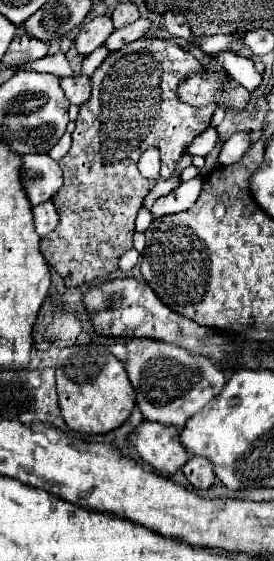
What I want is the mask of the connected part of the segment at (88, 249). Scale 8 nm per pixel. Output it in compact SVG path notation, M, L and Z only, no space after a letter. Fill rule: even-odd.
M143 37L129 45L123 45L119 51L113 51L105 57L105 61L95 69L91 75L93 93L87 103L81 105L77 127L73 131L73 143L69 153L59 161L65 183L53 195L53 203L61 215L61 221L55 231L41 239L41 253L45 255L47 263L63 277L67 287L91 283L97 279L105 279L109 273L117 269L119 257L133 247L133 233L135 233L135 217L137 211L143 207L145 195L153 189L155 181L141 177L137 169L137 161L141 153L149 147L157 147L161 155L161 177L169 177L185 153L187 143L191 143L199 133L203 133L213 117L215 105L207 107L191 107L177 99L177 85L187 77L201 71L201 63L173 39L157 39L157 37ZM121 129L121 141L113 141L109 133Z

